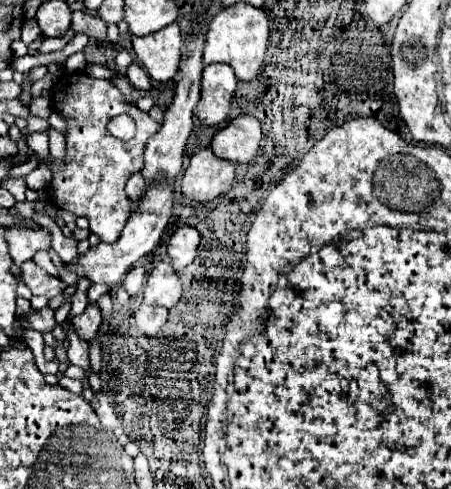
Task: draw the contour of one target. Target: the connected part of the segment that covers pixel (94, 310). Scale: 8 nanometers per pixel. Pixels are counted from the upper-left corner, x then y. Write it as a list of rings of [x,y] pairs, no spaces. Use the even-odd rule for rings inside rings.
[[[88,305],[82,315],[78,315],[78,317],[72,319],[74,333],[80,339],[84,339],[84,341],[90,341],[90,339],[96,337],[100,323],[102,323],[102,315],[100,315],[100,309],[96,305]]]

